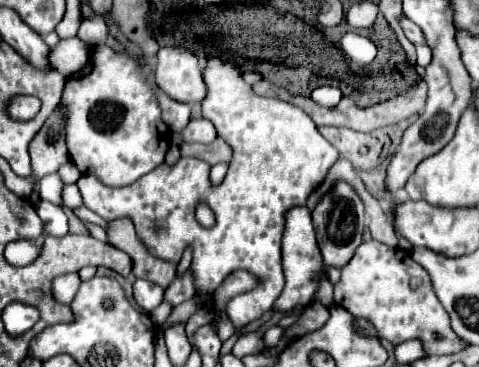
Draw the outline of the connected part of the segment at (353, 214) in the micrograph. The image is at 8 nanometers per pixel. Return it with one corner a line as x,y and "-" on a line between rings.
339,180
331,188
331,192
323,194
323,198
317,202
313,210
313,224
317,230
317,240
319,240
319,248
325,264
343,268
355,254
357,246
361,244
361,234
365,228
365,210
359,194
347,182

